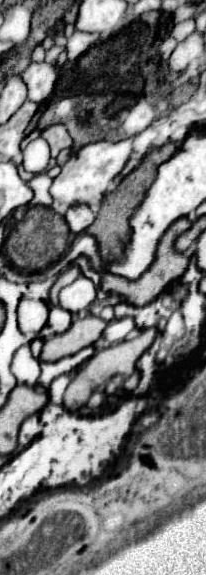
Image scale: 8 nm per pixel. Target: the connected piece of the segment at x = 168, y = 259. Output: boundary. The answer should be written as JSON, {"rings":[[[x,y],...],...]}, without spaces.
{"rings":[[[180,217],[180,219],[176,219],[176,221],[166,229],[166,233],[164,233],[164,235],[160,237],[160,241],[158,241],[156,257],[154,257],[150,269],[148,269],[146,273],[142,273],[138,279],[130,281],[130,279],[124,279],[124,277],[120,277],[120,275],[112,275],[112,273],[106,273],[106,271],[104,271],[104,273],[102,273],[102,283],[100,283],[102,291],[106,291],[106,293],[116,293],[116,295],[124,297],[124,301],[130,303],[130,305],[146,305],[146,303],[154,301],[154,299],[166,289],[166,285],[168,285],[170,281],[182,277],[182,273],[186,271],[188,257],[184,257],[182,253],[178,253],[178,251],[174,249],[174,239],[176,239],[180,233],[184,233],[188,227],[190,227],[190,221],[188,221],[186,217]]]}

